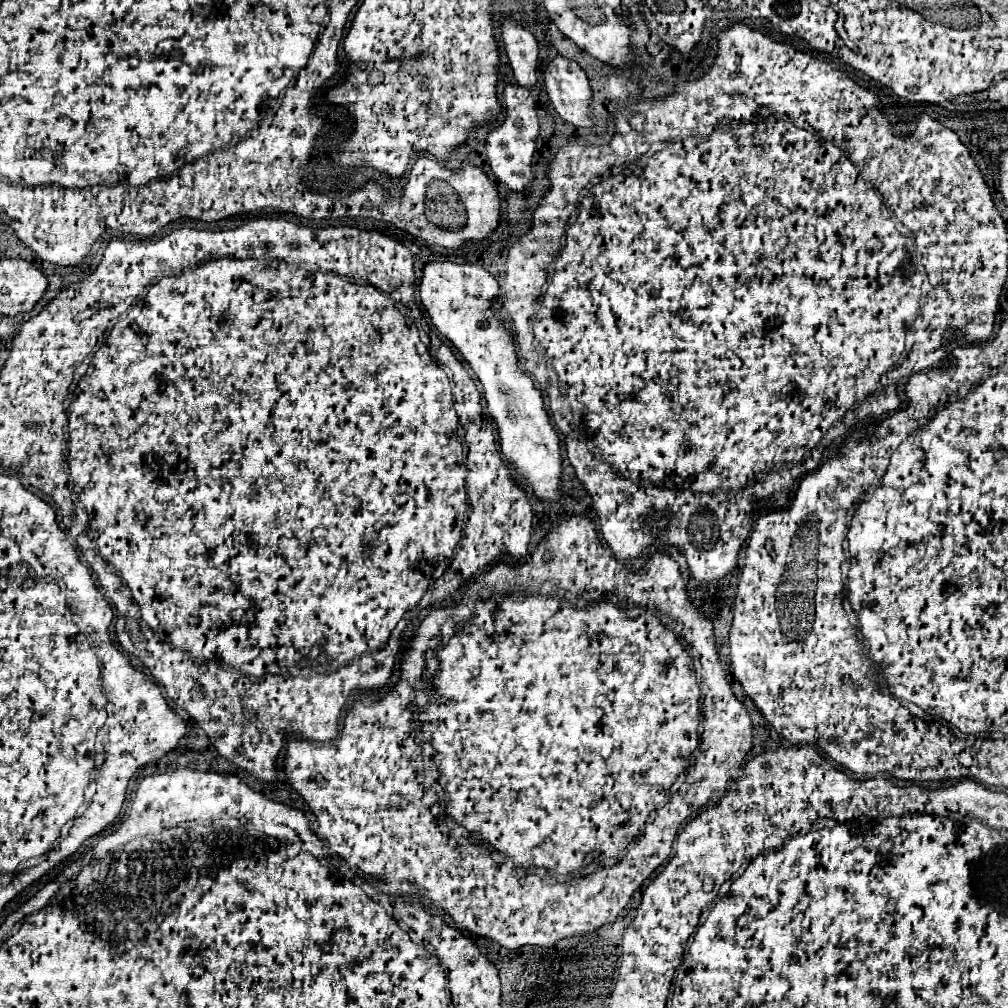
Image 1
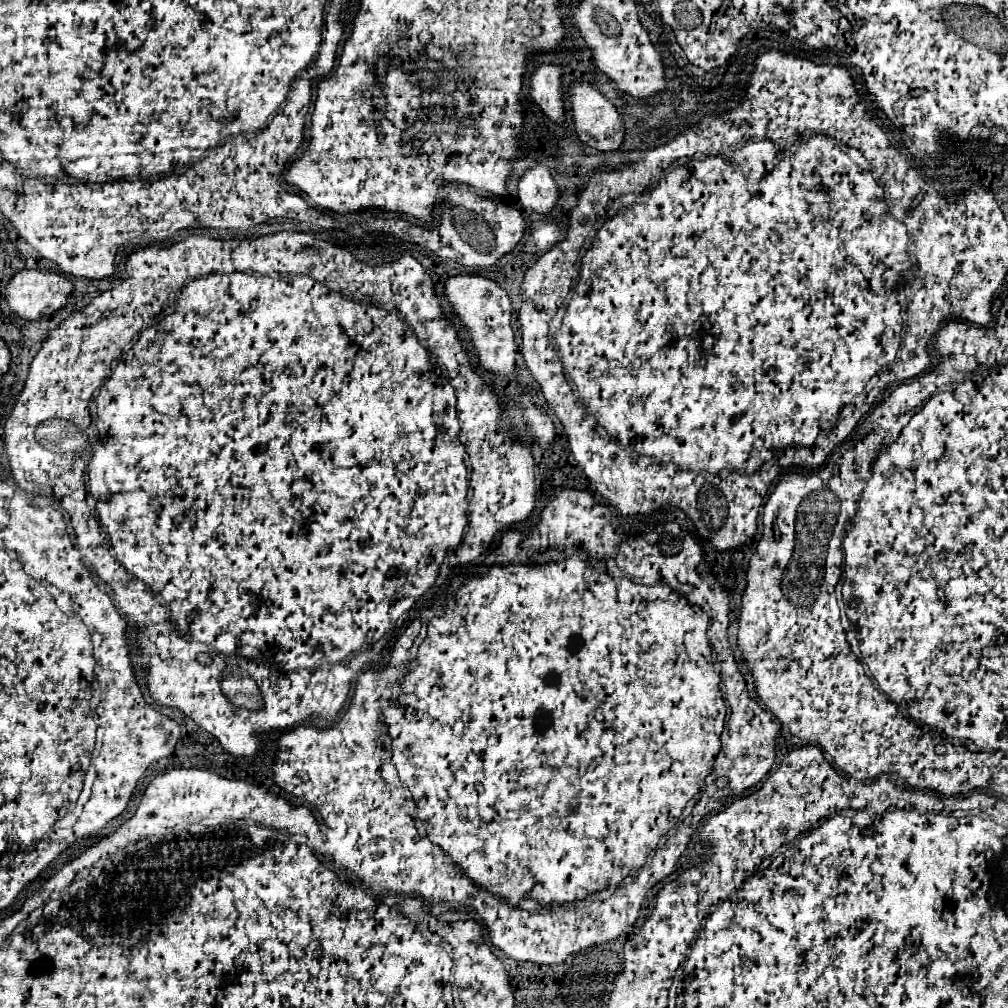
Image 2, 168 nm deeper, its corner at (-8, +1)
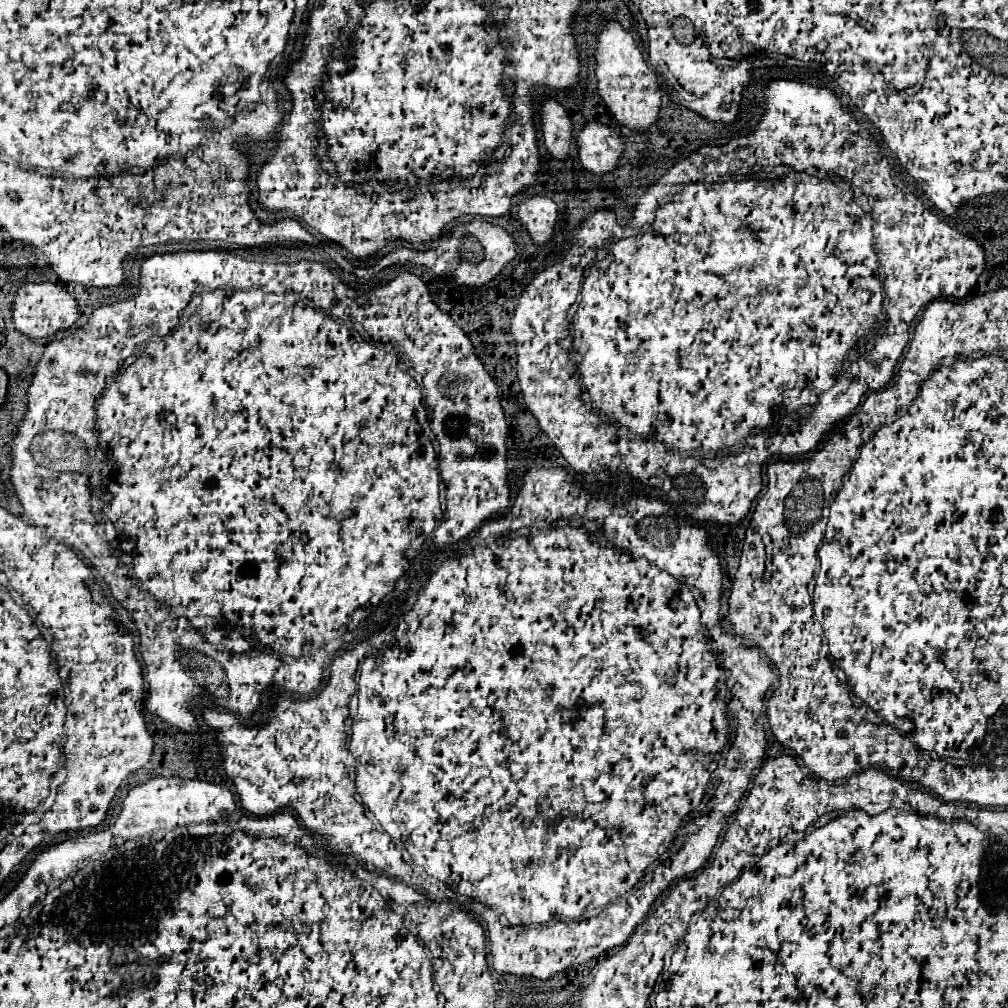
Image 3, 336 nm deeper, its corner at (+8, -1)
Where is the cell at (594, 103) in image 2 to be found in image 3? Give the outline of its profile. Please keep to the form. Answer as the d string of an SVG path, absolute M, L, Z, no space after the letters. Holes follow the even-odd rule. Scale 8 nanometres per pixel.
M588 123L578 133L578 155L594 175L606 175L618 167L624 153L624 139L610 127L600 123Z

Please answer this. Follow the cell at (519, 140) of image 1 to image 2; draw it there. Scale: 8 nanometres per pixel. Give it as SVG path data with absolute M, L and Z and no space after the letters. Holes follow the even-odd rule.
M536 159L536 165L528 169L518 181L518 201L524 209L538 213L550 213L558 199L558 187L552 181L548 167Z

